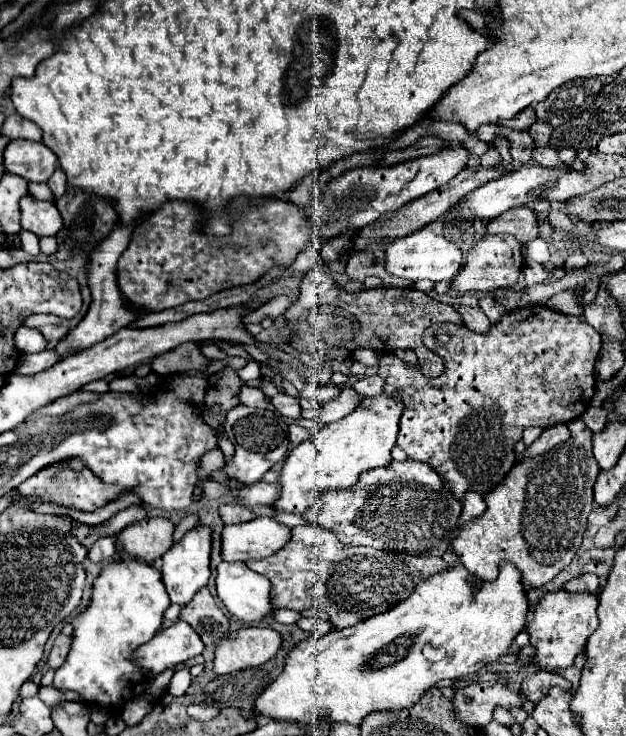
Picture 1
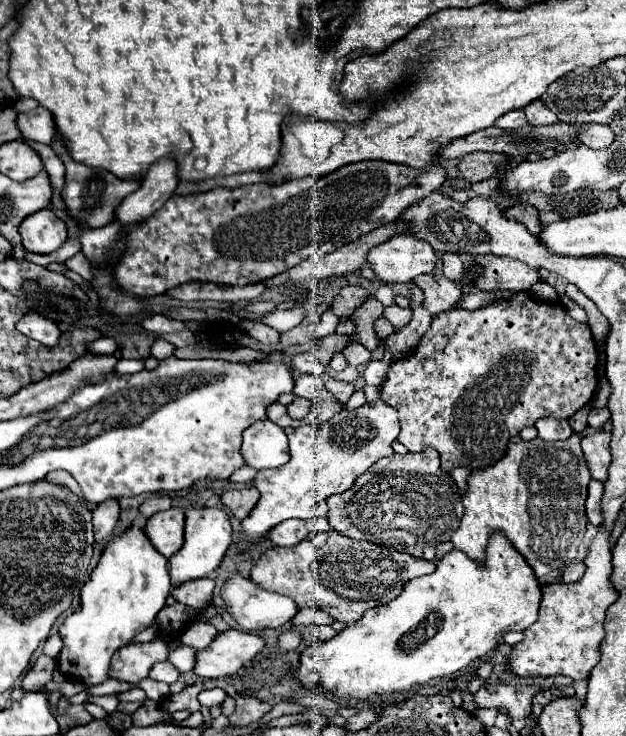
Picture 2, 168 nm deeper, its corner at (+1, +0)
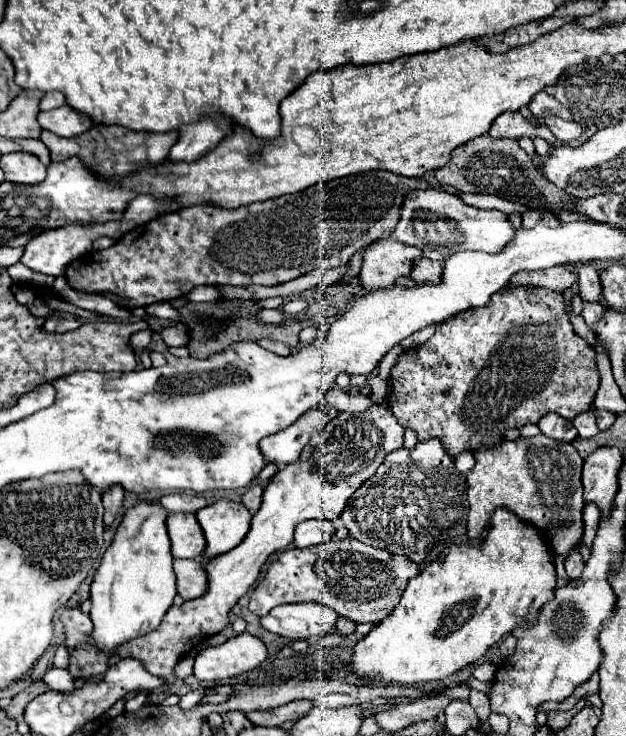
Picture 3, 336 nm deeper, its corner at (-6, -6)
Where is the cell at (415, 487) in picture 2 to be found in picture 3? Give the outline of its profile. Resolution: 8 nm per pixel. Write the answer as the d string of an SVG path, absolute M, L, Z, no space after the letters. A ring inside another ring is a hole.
M439 439L417 443L413 449L387 453L381 467L347 501L341 515L351 537L371 547L407 555L417 565L439 545L449 545L467 527L467 481L455 471L453 457L447 455Z

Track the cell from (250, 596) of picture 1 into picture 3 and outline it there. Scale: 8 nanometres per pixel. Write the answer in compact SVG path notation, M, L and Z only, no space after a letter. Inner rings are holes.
M293 603L271 609L267 617L261 617L261 625L275 635L297 641L335 631L337 619L339 615L321 603Z

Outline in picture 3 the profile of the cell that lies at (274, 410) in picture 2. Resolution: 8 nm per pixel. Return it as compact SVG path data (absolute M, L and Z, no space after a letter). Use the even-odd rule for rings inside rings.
M333 387L327 393L327 403L333 405L337 411L365 411L373 405L369 395L349 395L339 387Z

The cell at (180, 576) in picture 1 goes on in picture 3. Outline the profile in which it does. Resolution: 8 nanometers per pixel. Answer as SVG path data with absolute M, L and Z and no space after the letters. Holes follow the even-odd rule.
M219 499L213 505L199 509L195 515L207 539L203 563L209 557L227 553L237 547L247 535L253 517L243 503L231 503L227 499Z

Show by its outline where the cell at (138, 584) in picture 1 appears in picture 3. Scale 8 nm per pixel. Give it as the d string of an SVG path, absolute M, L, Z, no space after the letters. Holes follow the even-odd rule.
M137 501L125 511L109 549L91 583L91 621L95 645L103 651L119 643L151 633L173 605L175 573L165 527L167 511L153 501Z

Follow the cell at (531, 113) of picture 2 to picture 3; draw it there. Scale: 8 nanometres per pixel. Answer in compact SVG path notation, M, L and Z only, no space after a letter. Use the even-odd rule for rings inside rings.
M539 91L539 93L531 99L531 103L529 103L527 107L529 107L529 111L531 111L533 115L537 115L537 117L543 117L543 115L559 115L561 119L567 119L567 121L573 119L571 111L569 111L567 107L563 107L555 97L551 97L551 95L545 93L545 91Z

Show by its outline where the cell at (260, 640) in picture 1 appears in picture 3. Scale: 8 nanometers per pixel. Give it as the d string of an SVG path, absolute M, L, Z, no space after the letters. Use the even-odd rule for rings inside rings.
M241 633L219 647L205 647L195 657L193 675L205 683L221 683L255 669L267 657L261 639Z

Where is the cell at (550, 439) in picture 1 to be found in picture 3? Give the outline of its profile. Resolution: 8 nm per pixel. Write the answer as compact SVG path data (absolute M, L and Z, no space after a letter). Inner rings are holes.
M547 413L543 419L539 419L537 427L541 429L541 433L557 441L573 441L577 437L577 429L573 427L573 423L557 413Z

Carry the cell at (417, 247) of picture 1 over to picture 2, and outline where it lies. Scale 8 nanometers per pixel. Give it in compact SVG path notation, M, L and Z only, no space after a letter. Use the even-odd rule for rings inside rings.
M404 233L372 249L368 263L382 283L410 283L414 277L438 269L438 253L428 241Z

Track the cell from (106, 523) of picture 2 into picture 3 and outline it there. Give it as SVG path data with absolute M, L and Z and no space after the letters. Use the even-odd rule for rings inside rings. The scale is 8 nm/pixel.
M121 485L111 487L111 489L107 489L107 491L105 491L105 495L103 495L105 525L111 525L111 523L113 523L113 519L115 519L115 515L117 515L119 507L121 507L121 503L123 503L123 495L125 495L125 491L123 491L123 487L121 487Z

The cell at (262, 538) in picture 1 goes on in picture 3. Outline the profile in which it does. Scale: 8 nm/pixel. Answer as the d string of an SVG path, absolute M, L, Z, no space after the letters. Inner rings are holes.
M311 519L301 521L295 529L295 547L311 547L323 541L329 541L335 535L335 527L327 519Z

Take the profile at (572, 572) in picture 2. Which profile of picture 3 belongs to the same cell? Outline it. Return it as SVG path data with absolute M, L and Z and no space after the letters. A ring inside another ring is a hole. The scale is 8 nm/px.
M571 549L571 553L565 557L565 569L567 569L567 575L571 579L579 579L579 575L583 573L583 561L581 561L581 553L579 549Z

